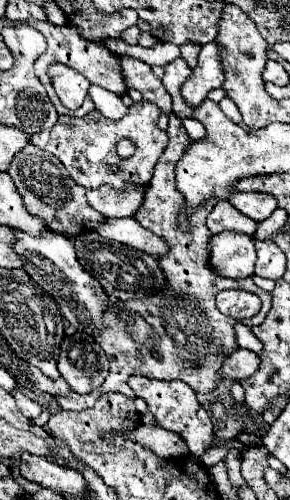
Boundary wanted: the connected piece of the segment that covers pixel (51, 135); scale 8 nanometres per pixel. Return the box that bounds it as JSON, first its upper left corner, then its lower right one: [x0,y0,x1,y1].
[30,100,168,190]

